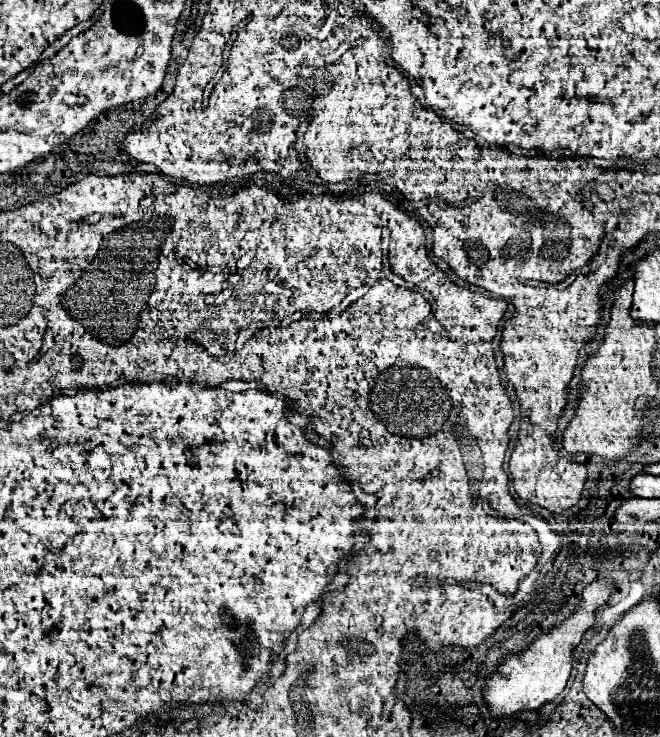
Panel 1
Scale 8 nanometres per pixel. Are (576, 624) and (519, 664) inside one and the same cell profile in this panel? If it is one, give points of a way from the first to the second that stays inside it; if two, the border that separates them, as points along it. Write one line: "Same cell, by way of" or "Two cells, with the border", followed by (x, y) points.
Same cell, by way of (553, 659), (521, 670)

